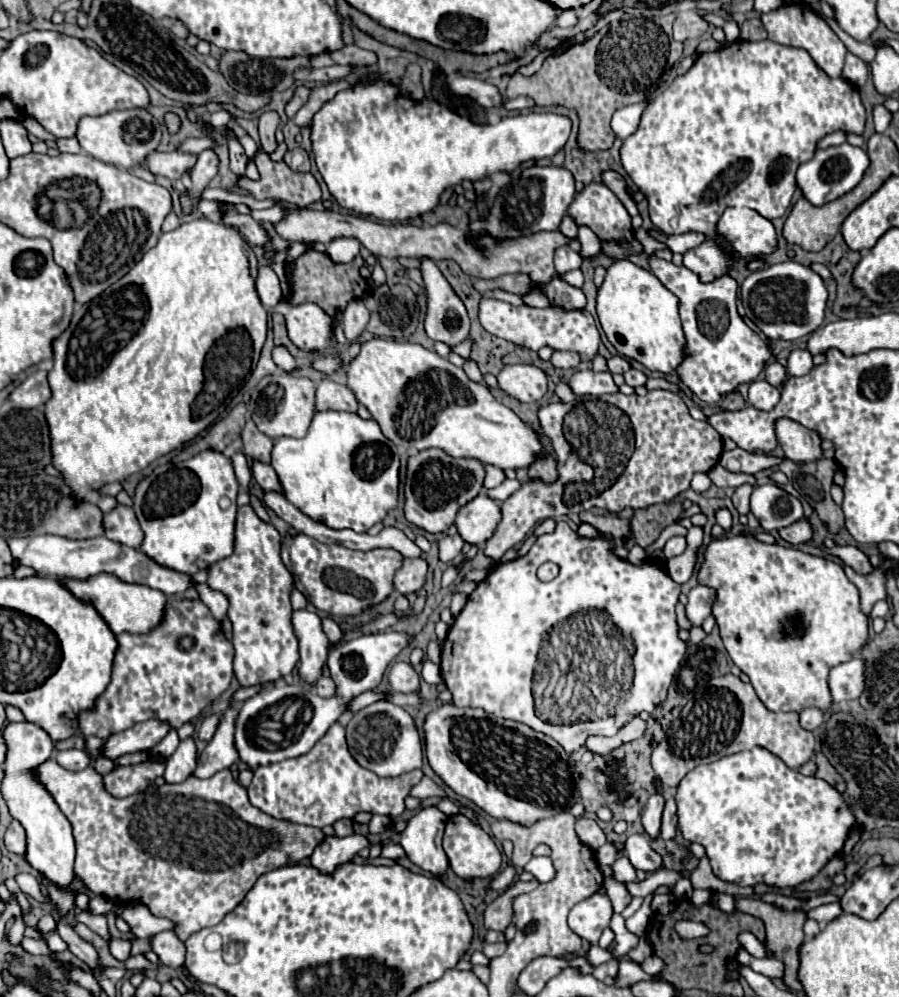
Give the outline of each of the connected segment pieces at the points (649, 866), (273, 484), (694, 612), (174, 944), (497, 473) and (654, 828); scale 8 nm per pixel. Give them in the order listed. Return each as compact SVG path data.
M630 835L626 839L626 857L636 869L644 873L654 873L662 867L662 857L650 847L644 835Z
M254 461L252 473L254 473L254 479L258 481L258 485L260 485L264 491L274 491L274 493L284 495L284 489L282 489L282 485L280 485L280 481L278 481L278 475L274 473L272 465L262 465L262 463Z
M696 585L688 593L688 603L686 603L688 621L694 627L702 625L702 621L712 613L712 603L714 603L714 589L706 589L702 585Z
M172 931L156 933L152 937L152 951L160 957L160 961L168 967L182 967L184 965L184 943L174 937Z
M486 465L484 469L486 469L486 477L484 477L484 487L486 487L486 489L498 487L498 485L506 479L504 471L498 469L498 467L494 467L494 465Z
M654 793L646 807L642 809L642 827L646 829L646 833L656 839L658 837L658 829L660 829L660 819L662 819L662 809L664 809L664 793Z

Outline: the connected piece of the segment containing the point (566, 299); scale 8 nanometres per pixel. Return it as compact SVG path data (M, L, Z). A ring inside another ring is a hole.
M558 275L548 283L546 287L548 299L552 305L558 305L562 309L584 309L586 305L586 297L580 289L568 285L564 279L560 279Z

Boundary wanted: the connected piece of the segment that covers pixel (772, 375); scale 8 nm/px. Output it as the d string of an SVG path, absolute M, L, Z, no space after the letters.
M772 361L772 363L768 363L768 367L766 367L766 381L770 383L770 385L774 385L774 387L780 387L782 383L784 383L784 379L786 379L786 369L784 369L784 365L780 365L778 361Z

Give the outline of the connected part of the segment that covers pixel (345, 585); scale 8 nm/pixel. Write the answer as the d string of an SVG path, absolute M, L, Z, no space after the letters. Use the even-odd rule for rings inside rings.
M302 533L287 536L281 546L281 558L291 572L294 587L320 611L332 615L356 615L362 609L386 599L394 585L392 577L402 565L402 555L392 549L354 551L344 545L326 545Z

